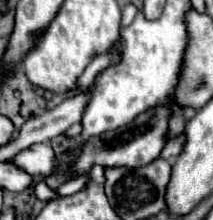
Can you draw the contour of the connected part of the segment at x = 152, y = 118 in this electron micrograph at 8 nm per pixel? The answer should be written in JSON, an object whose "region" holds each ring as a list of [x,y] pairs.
{"region":[[[158,105],[158,107],[152,107],[144,113],[140,113],[132,123],[116,129],[116,131],[108,131],[100,137],[92,137],[88,139],[84,145],[82,145],[82,155],[76,163],[72,163],[72,169],[74,169],[74,175],[82,175],[82,173],[88,173],[90,167],[94,163],[102,165],[102,167],[144,167],[152,161],[156,161],[168,141],[168,121],[172,119],[172,109],[166,107],[166,105]]]}

